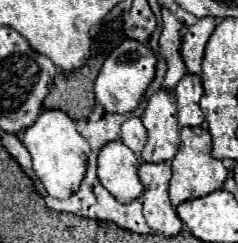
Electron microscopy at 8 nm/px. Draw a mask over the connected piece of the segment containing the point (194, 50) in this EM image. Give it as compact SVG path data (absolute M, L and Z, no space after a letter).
M203 17L195 25L191 25L183 37L181 43L181 59L185 61L185 69L191 75L201 73L201 61L203 61L203 51L209 41L209 35L215 29L215 19L213 17Z

